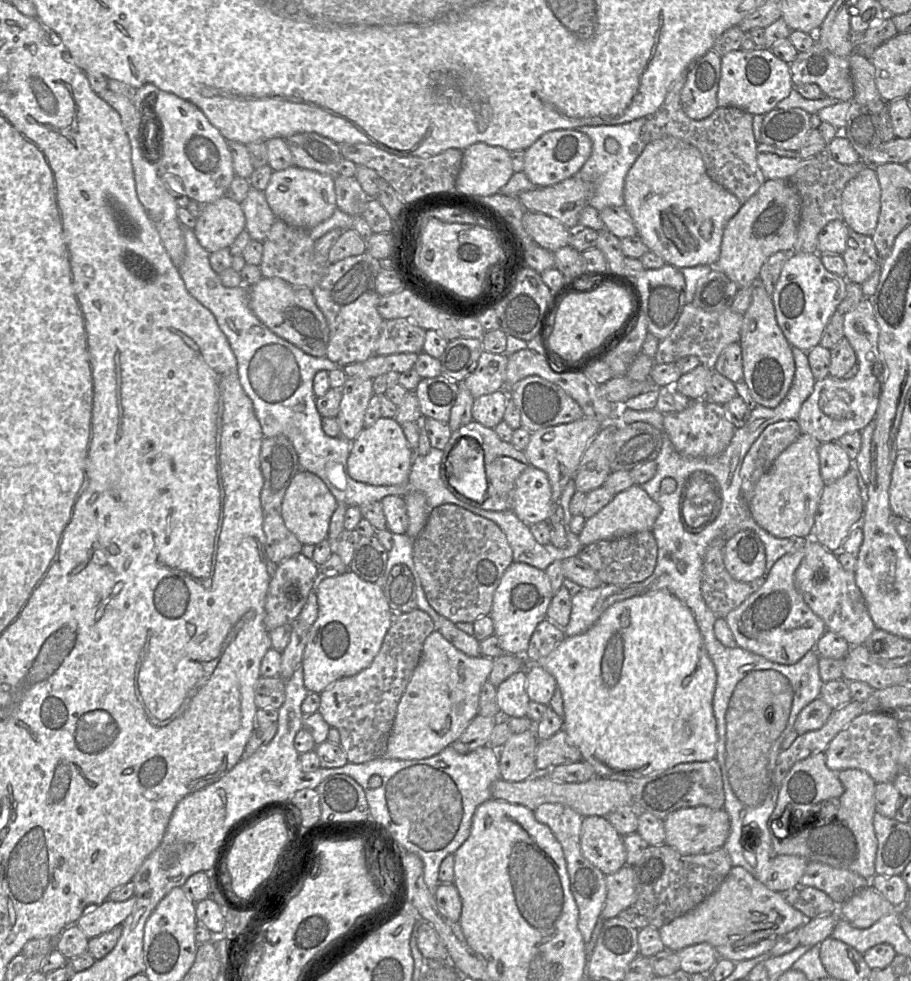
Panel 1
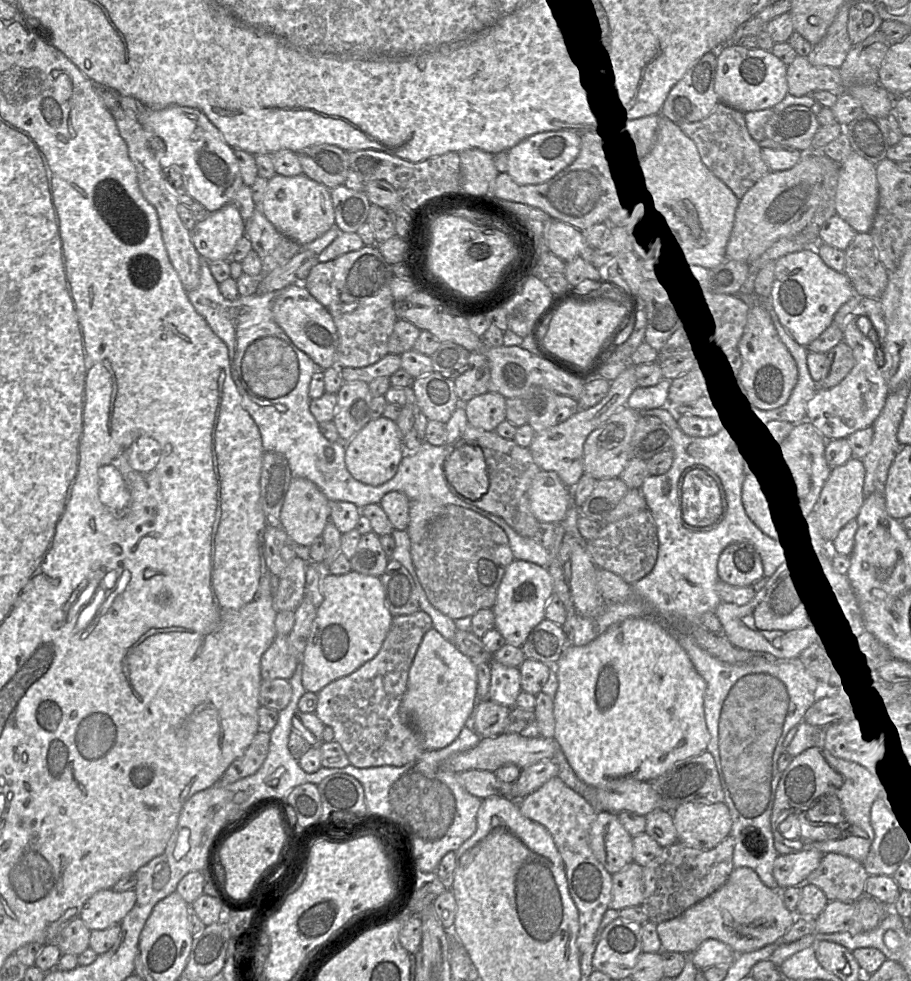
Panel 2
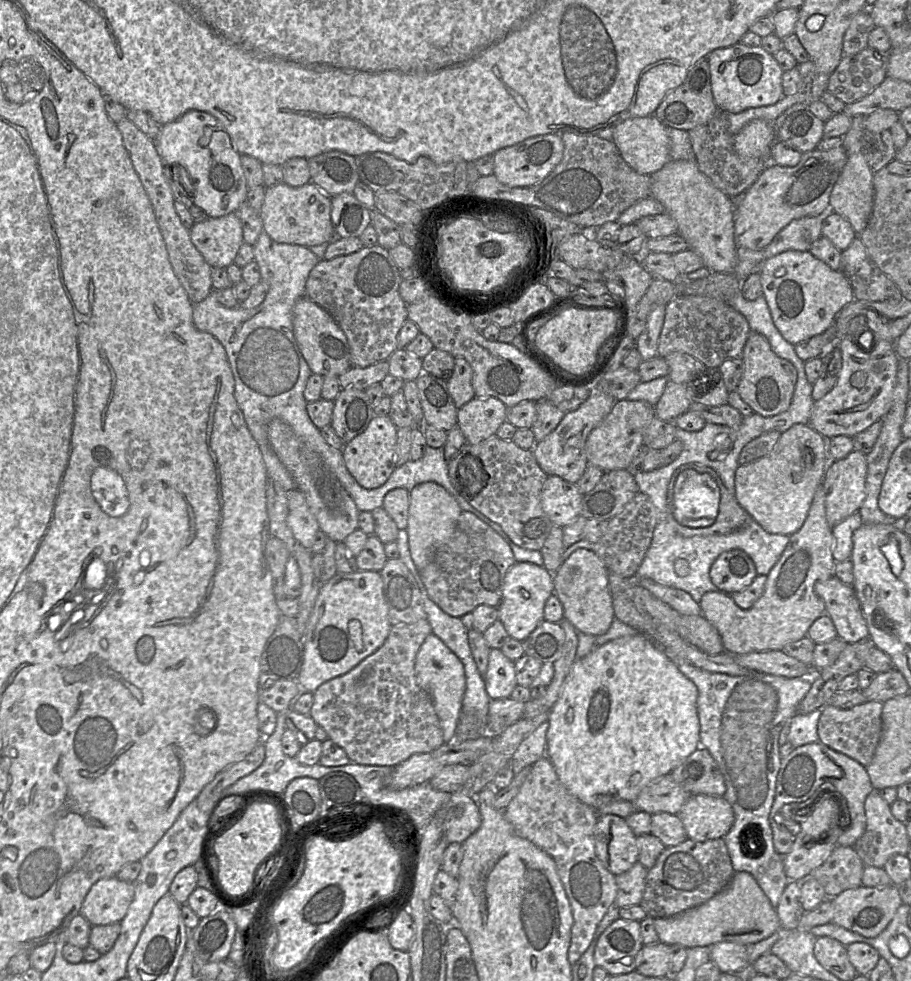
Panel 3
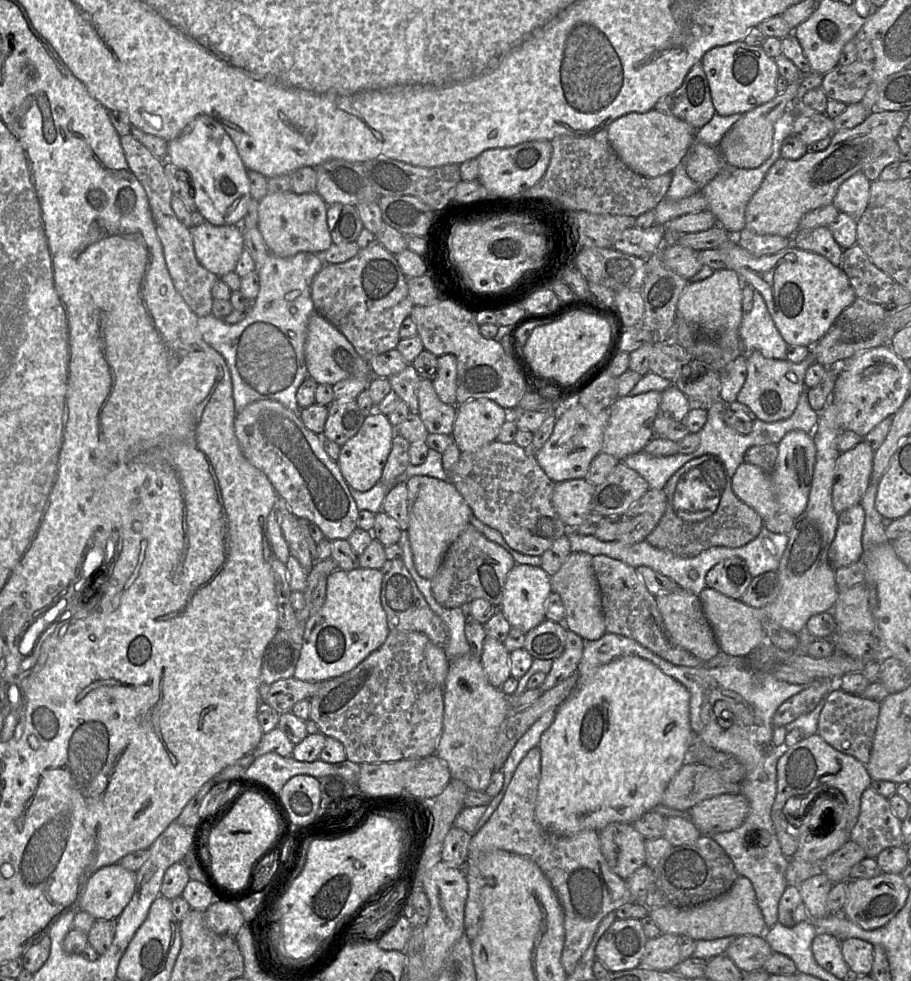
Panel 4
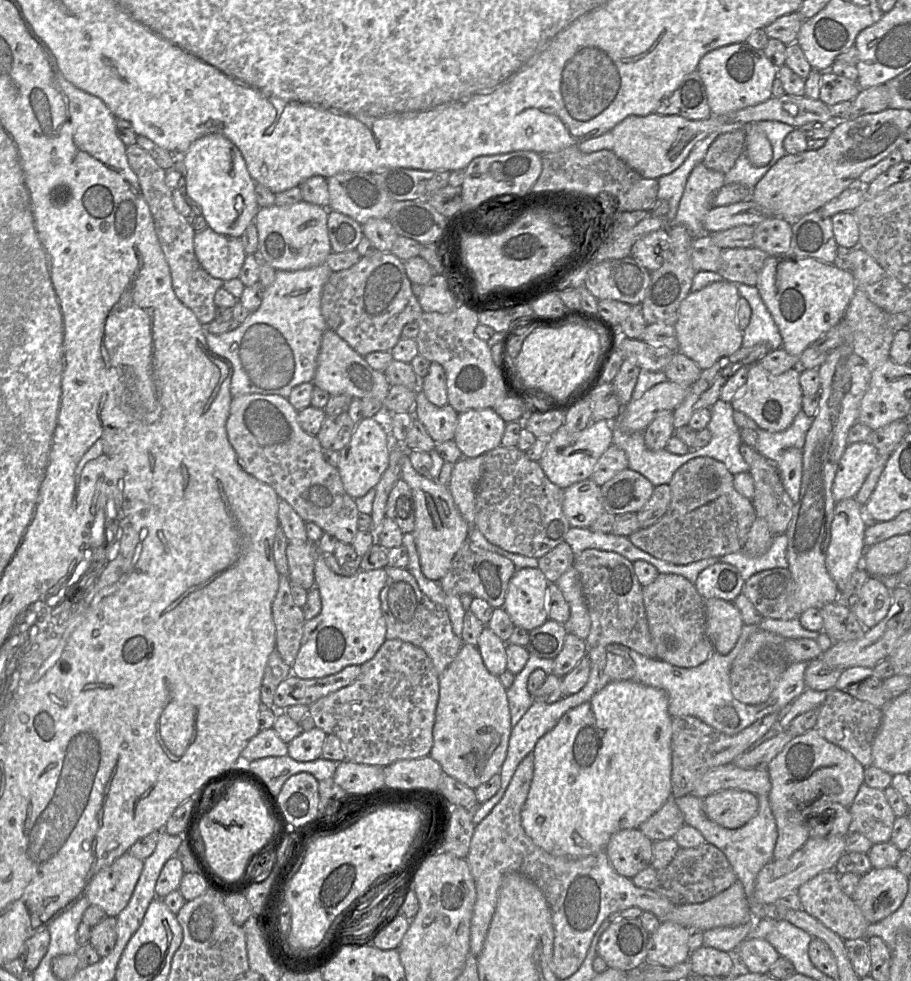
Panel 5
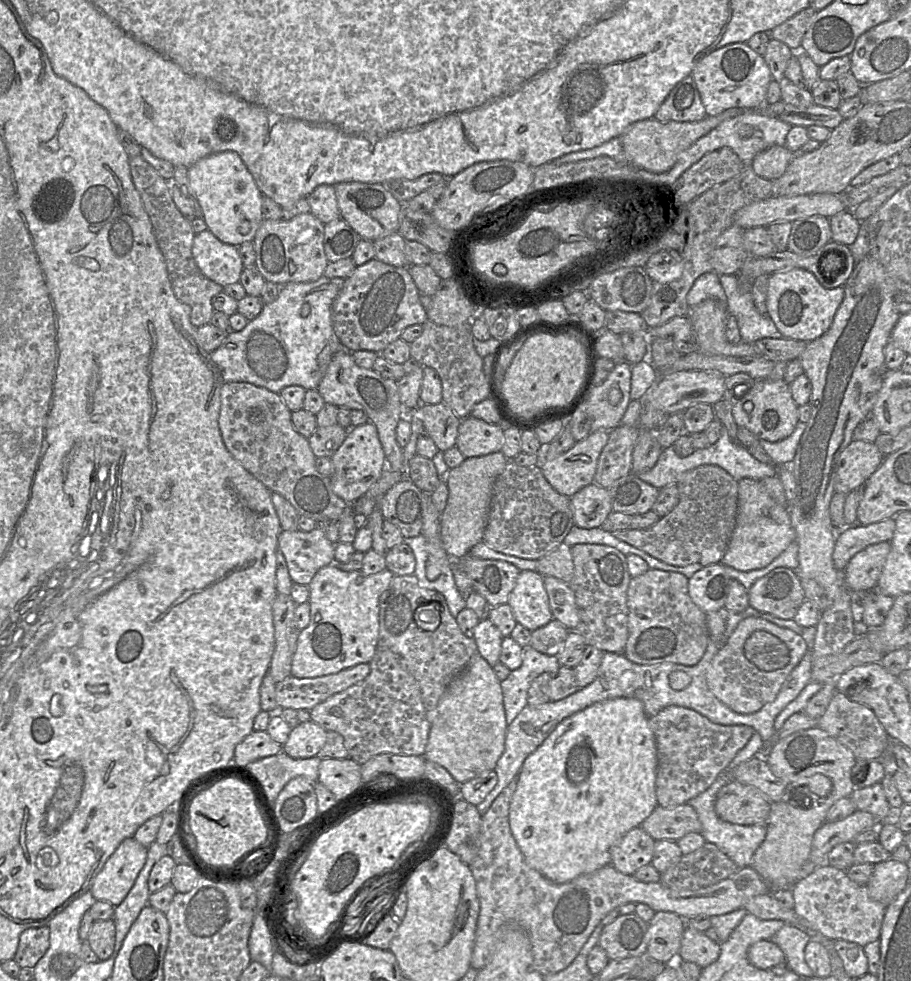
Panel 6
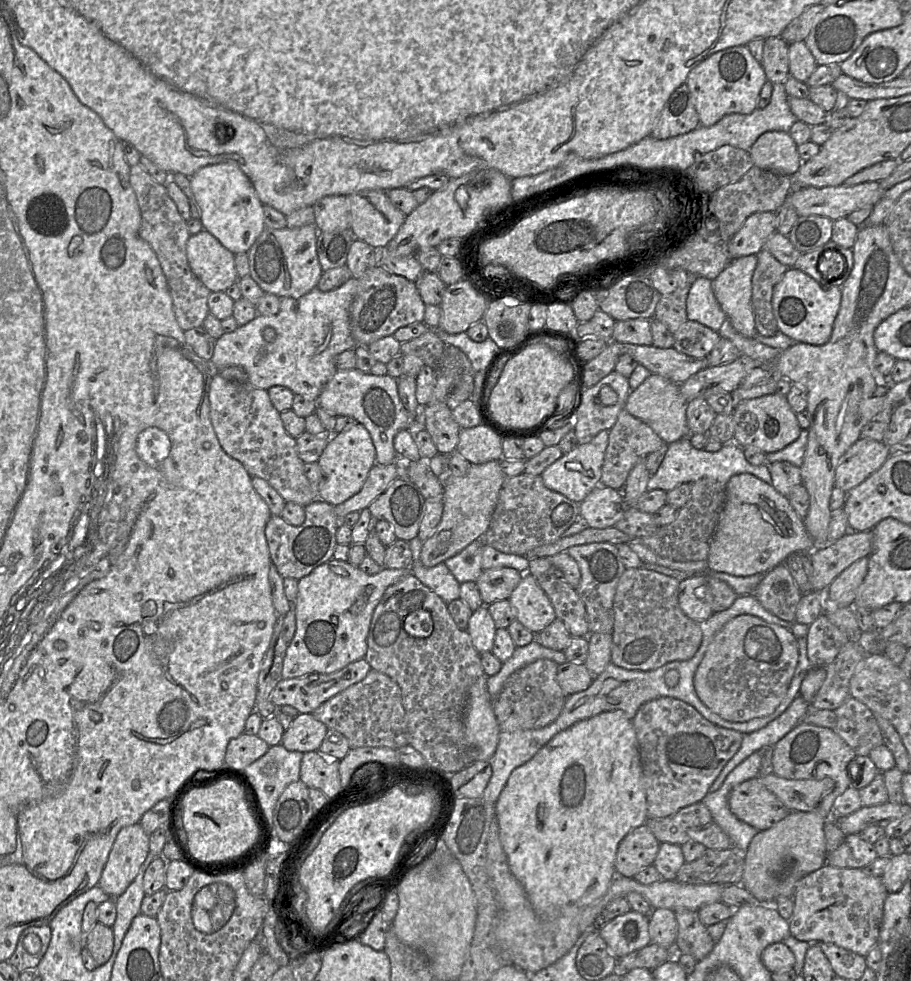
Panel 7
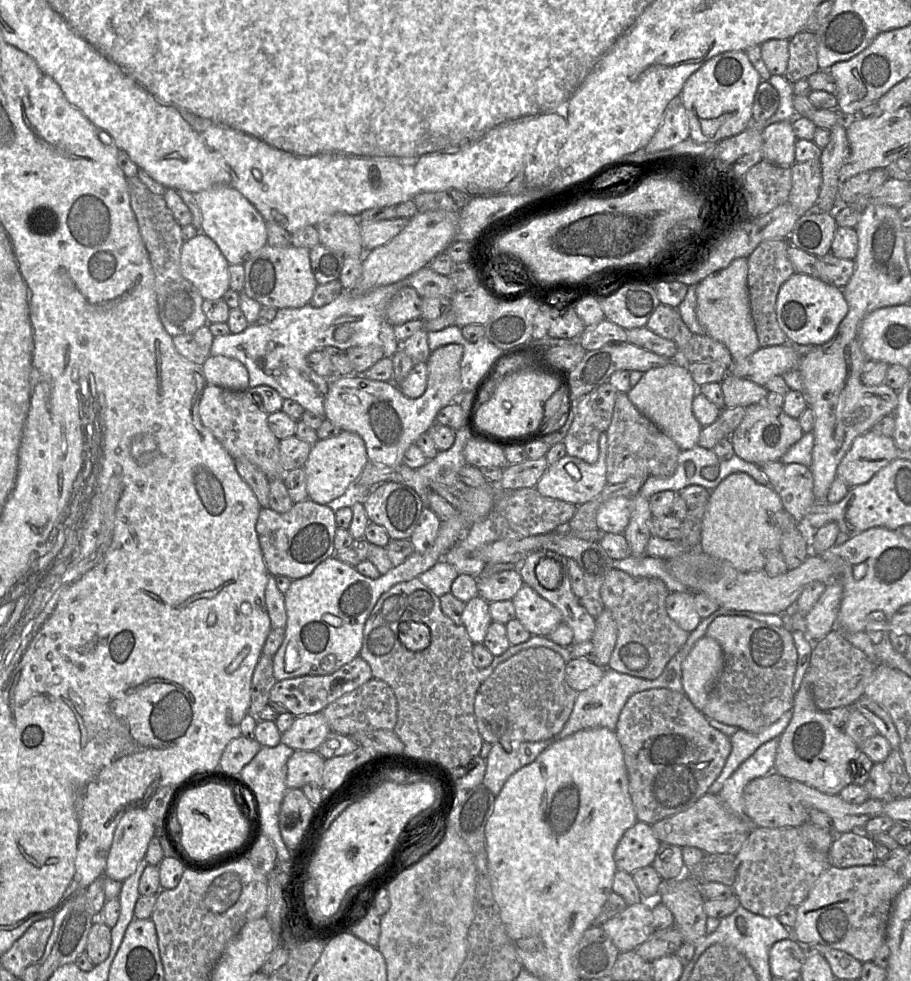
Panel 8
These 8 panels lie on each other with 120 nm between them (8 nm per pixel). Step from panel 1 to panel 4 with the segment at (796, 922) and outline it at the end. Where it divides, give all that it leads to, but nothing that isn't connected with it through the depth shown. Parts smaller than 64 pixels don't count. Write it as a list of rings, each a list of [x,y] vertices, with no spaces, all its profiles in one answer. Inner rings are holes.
[[[740,875],[731,888],[717,898],[686,908],[674,906],[658,907],[650,909],[649,915],[661,933],[686,935],[695,941],[713,940],[728,936],[759,936],[766,927],[763,914],[757,904],[753,885],[748,878]]]

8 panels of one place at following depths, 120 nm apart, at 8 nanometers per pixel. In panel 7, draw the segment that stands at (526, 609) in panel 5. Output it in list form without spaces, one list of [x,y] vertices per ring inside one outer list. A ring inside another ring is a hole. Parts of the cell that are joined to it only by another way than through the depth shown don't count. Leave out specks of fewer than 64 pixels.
[[[529,573],[523,574],[508,600],[516,620],[534,634],[541,632],[557,618],[548,596]]]

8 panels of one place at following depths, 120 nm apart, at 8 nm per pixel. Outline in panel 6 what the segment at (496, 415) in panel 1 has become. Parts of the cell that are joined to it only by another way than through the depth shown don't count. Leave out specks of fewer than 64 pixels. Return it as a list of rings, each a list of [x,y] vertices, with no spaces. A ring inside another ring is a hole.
[[[471,415],[461,420],[456,446],[465,459],[499,452],[503,444],[503,424],[489,424]]]

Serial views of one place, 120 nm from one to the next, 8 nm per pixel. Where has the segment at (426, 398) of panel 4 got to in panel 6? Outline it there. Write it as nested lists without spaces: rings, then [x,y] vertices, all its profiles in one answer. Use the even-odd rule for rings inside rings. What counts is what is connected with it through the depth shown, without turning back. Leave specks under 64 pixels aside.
[[[444,402],[419,404],[418,416],[424,429],[439,451],[444,452],[456,445],[461,420]]]

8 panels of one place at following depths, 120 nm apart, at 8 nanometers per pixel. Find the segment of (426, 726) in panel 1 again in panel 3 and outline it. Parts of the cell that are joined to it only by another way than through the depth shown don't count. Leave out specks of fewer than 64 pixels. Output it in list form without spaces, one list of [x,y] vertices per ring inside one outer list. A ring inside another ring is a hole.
[[[432,632],[425,638],[415,660],[418,685],[430,696],[443,732],[443,741],[449,742],[455,735],[466,691],[465,669],[461,660]]]

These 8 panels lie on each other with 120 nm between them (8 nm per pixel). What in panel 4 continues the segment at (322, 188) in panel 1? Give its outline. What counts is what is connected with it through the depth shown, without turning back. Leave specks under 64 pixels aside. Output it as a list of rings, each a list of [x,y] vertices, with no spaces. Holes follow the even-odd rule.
[[[316,192],[268,193],[259,201],[258,229],[270,253],[290,257],[299,252],[325,252],[332,239],[327,225],[328,205]]]

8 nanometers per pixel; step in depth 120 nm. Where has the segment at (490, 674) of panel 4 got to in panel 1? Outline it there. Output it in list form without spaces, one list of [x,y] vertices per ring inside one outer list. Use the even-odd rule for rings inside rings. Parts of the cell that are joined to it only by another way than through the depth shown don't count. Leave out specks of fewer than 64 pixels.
[[[526,671],[511,675],[497,687],[496,697],[501,715],[522,718],[531,701],[526,692]]]

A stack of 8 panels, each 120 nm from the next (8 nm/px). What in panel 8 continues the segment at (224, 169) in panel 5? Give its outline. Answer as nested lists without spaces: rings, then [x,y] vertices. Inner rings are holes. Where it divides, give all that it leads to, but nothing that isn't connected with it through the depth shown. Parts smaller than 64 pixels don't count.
[[[217,185],[195,193],[202,215],[201,232],[219,247],[229,264],[244,264],[267,244],[266,221],[253,204],[236,189]]]

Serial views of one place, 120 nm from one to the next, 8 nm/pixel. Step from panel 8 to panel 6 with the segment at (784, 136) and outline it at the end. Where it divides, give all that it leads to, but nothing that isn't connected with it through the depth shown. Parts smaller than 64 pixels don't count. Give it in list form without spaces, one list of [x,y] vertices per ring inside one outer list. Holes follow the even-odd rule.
[[[774,145],[758,153],[750,167],[758,176],[775,180],[785,173],[794,155],[786,146]]]

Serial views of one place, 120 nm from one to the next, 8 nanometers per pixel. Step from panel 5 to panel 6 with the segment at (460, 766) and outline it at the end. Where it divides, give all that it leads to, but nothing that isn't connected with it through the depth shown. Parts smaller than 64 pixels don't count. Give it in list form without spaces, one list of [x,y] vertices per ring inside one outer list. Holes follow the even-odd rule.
[[[476,652],[466,669],[450,682],[436,709],[427,711],[430,731],[424,759],[444,767],[458,784],[494,770],[504,752],[507,723],[500,682]]]

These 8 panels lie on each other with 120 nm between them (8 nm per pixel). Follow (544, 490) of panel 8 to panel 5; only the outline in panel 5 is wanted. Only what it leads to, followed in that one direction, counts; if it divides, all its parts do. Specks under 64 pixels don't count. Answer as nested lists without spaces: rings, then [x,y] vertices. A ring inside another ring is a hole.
[[[600,420],[582,431],[568,432],[565,423],[549,438],[547,448],[539,461],[549,480],[566,489],[574,483],[591,478],[595,465],[602,454],[613,444],[612,423]]]

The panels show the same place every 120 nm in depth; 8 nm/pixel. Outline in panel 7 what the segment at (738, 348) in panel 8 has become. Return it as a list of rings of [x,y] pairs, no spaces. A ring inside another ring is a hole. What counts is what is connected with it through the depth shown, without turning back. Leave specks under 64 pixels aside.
[[[756,255],[732,259],[712,280],[714,295],[729,323],[738,333],[748,338],[757,335],[751,304],[752,276],[756,265]]]

